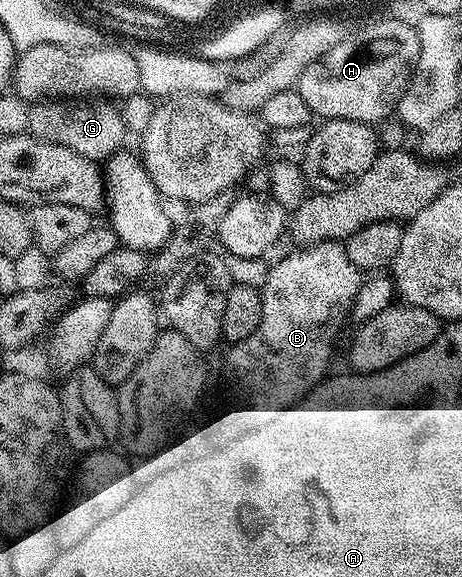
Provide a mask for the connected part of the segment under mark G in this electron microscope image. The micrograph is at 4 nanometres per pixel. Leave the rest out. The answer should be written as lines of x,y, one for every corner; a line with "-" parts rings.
37,101
29,108
28,134
34,139
42,139
48,143
58,143
83,157
94,161
104,161
115,152
122,150
121,143
127,138
125,122
120,110
109,101

